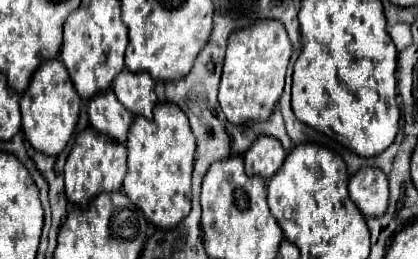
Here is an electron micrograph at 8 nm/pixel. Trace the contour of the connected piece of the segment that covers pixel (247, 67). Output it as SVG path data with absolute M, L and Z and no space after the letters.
M260 20L250 28L238 30L228 40L218 102L232 124L266 122L284 90L284 76L290 60L290 38L276 20Z

